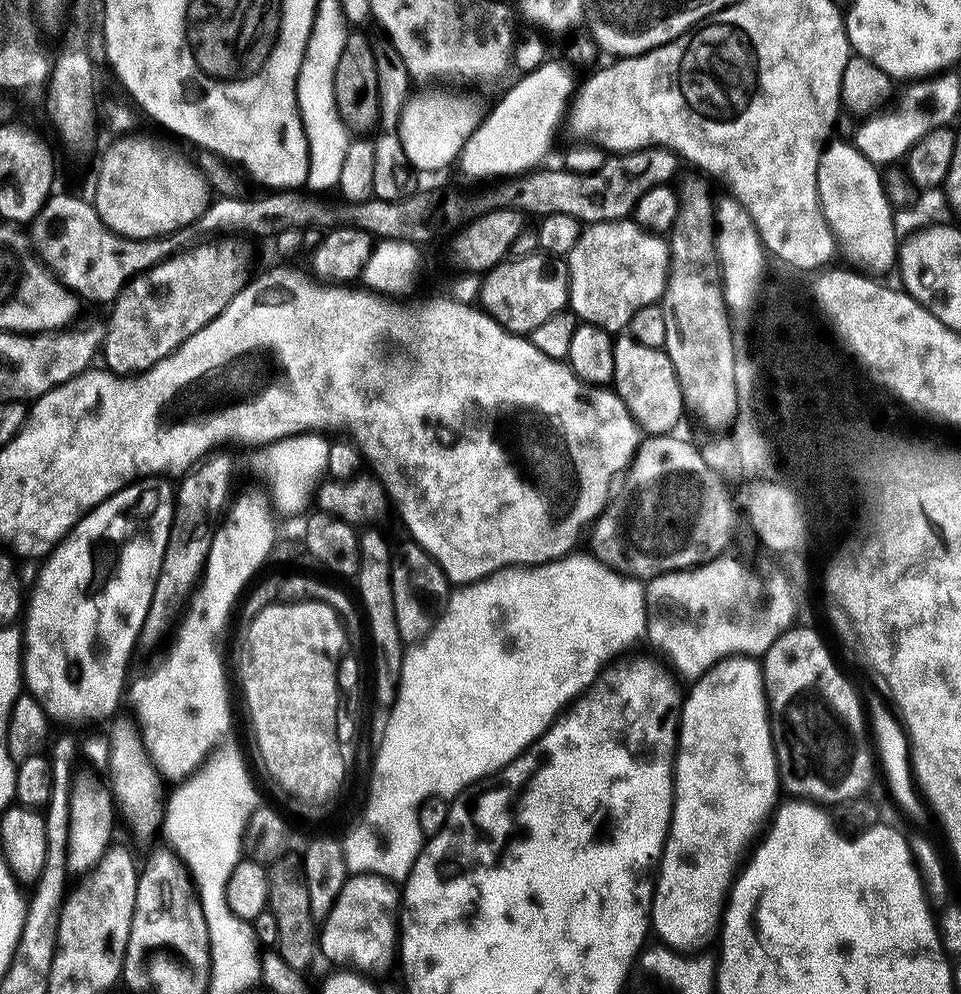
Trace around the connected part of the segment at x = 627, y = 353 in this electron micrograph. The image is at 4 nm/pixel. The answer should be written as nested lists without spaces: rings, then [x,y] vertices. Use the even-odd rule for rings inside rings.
[[[620,334],[614,340],[614,391],[622,403],[628,407],[633,420],[645,433],[668,434],[673,431],[675,424],[679,422],[680,415],[685,415],[684,395],[678,386],[678,378],[674,366],[670,362],[667,352],[637,344],[630,334]]]

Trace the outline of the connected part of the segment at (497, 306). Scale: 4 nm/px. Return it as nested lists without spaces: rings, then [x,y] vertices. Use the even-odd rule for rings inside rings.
[[[547,254],[505,258],[483,273],[479,307],[508,332],[531,334],[546,318],[563,312],[568,303],[568,266],[563,259]]]

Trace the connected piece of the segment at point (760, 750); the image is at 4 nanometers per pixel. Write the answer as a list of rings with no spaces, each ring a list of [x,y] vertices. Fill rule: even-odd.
[[[733,655],[719,660],[693,684],[696,685],[689,692],[687,689],[680,710],[672,824],[668,827],[668,841],[664,844],[664,854],[654,876],[650,917],[655,935],[657,932],[667,947],[681,954],[703,949],[700,947],[715,932],[717,935],[726,911],[727,892],[733,891],[738,869],[750,845],[769,823],[778,804],[776,791],[779,793],[782,788],[772,745],[772,722],[768,718],[768,697],[764,694],[761,665],[755,659]]]

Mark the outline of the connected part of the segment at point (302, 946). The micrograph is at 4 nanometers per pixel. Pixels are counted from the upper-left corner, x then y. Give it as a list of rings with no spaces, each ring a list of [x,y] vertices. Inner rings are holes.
[[[285,851],[269,864],[267,873],[268,903],[269,909],[275,913],[278,925],[279,938],[276,944],[280,957],[296,971],[305,971],[304,968],[311,962],[314,954],[316,955],[313,944],[316,925],[311,920],[309,884],[306,882],[303,857],[297,851]],[[288,860],[292,860],[292,864],[288,864]]]

